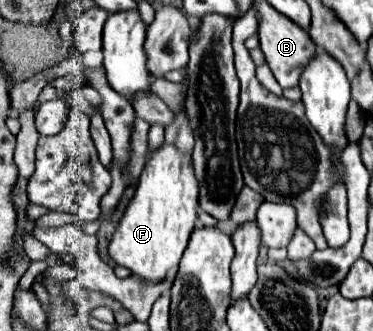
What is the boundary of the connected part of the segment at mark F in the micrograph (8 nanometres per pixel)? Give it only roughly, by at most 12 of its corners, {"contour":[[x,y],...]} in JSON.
{"contour":[[147,159],[109,243],[145,283],[177,271],[195,227],[191,159]]}

